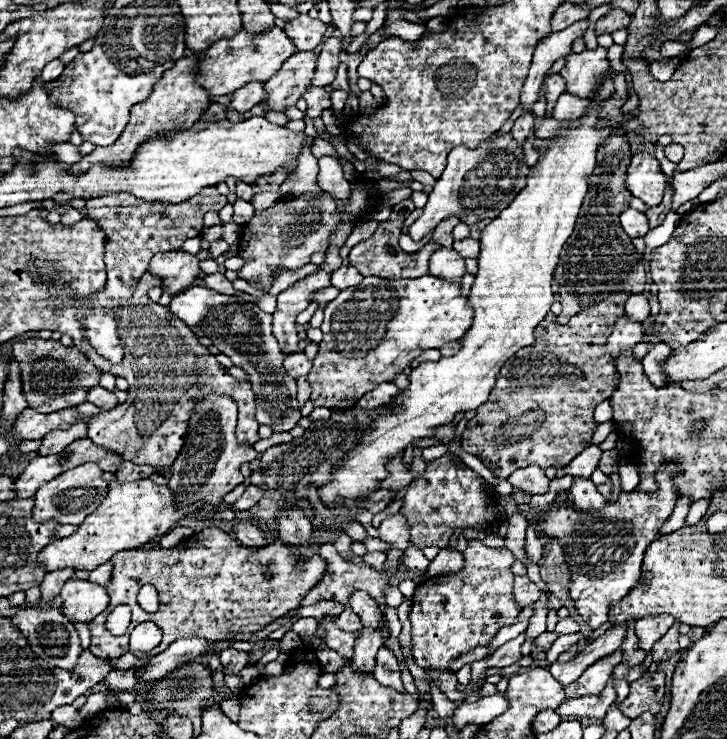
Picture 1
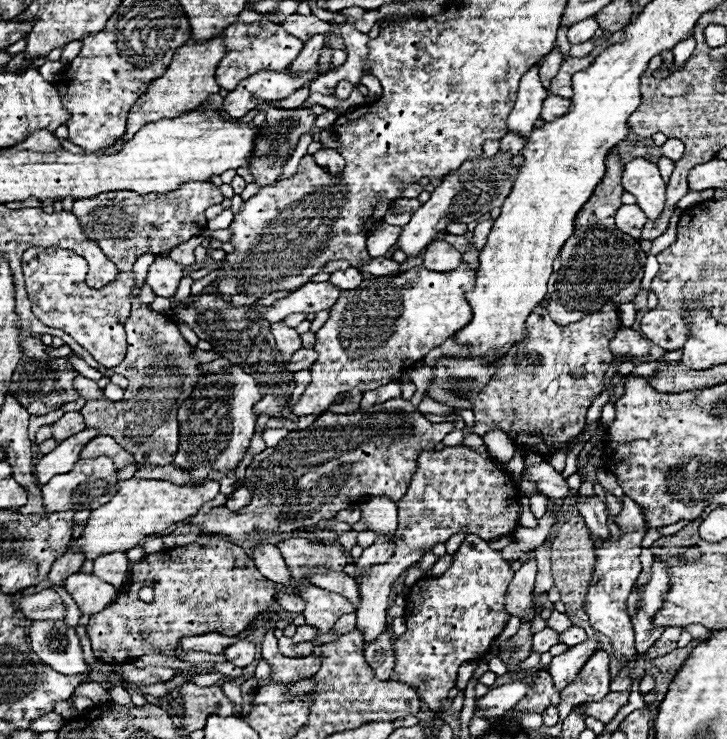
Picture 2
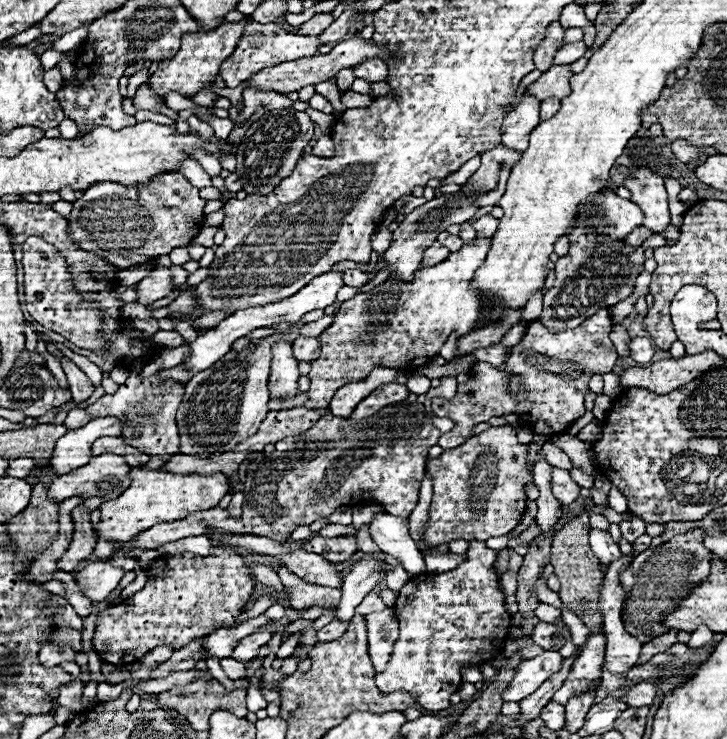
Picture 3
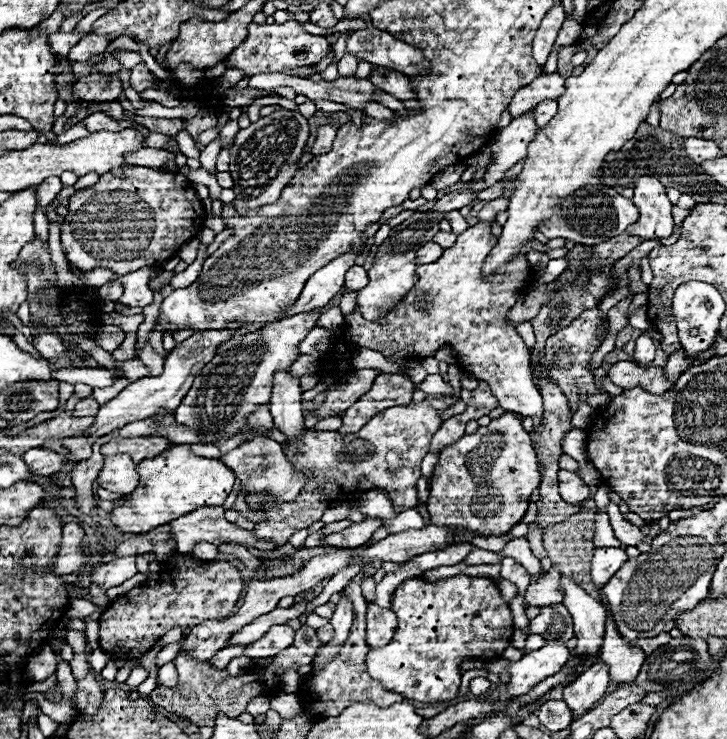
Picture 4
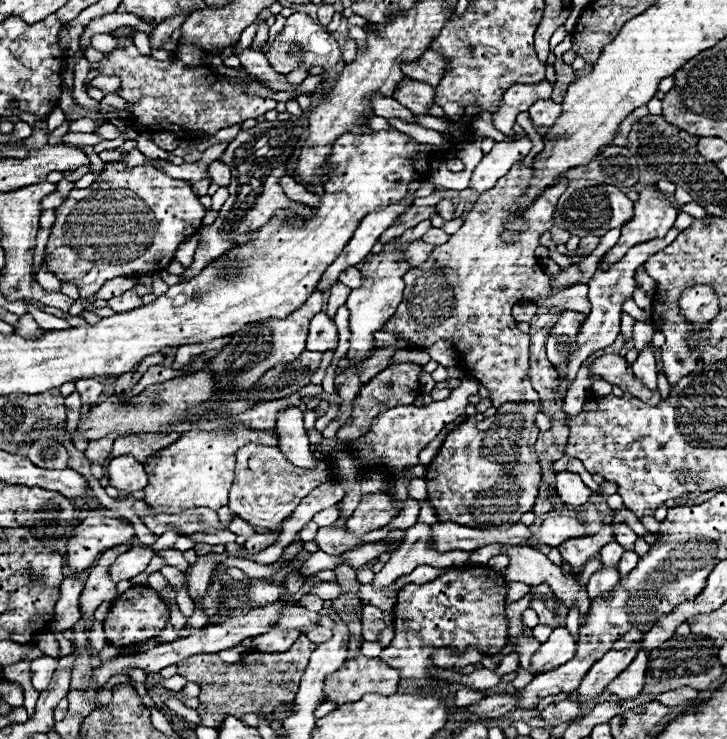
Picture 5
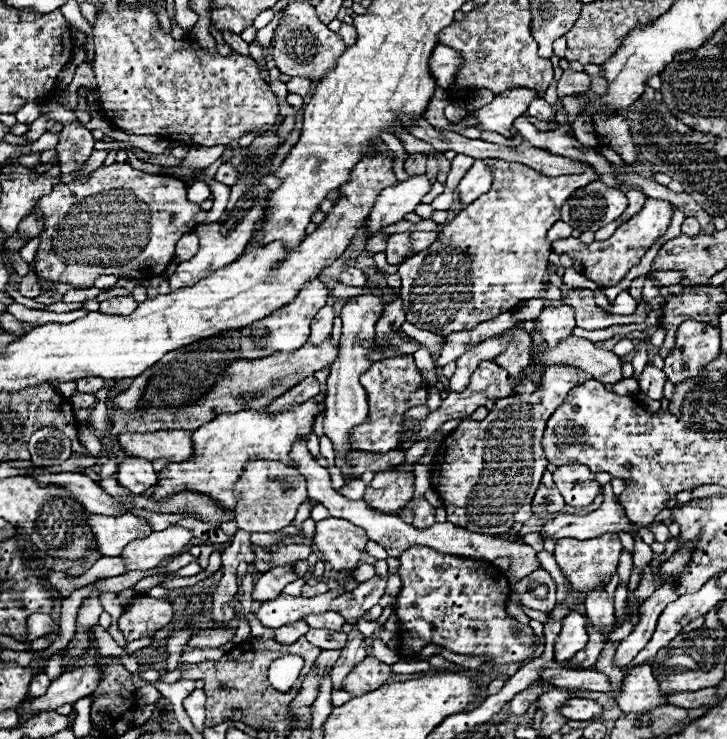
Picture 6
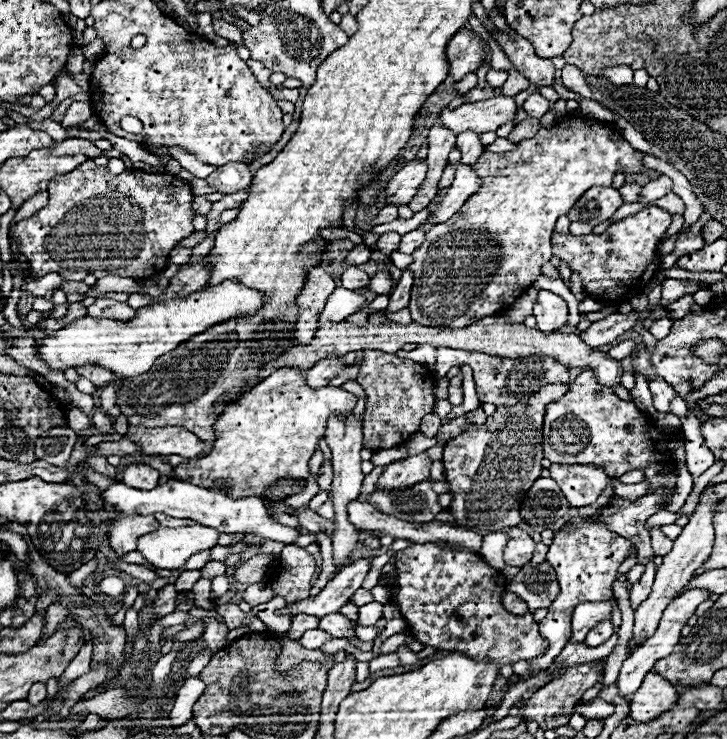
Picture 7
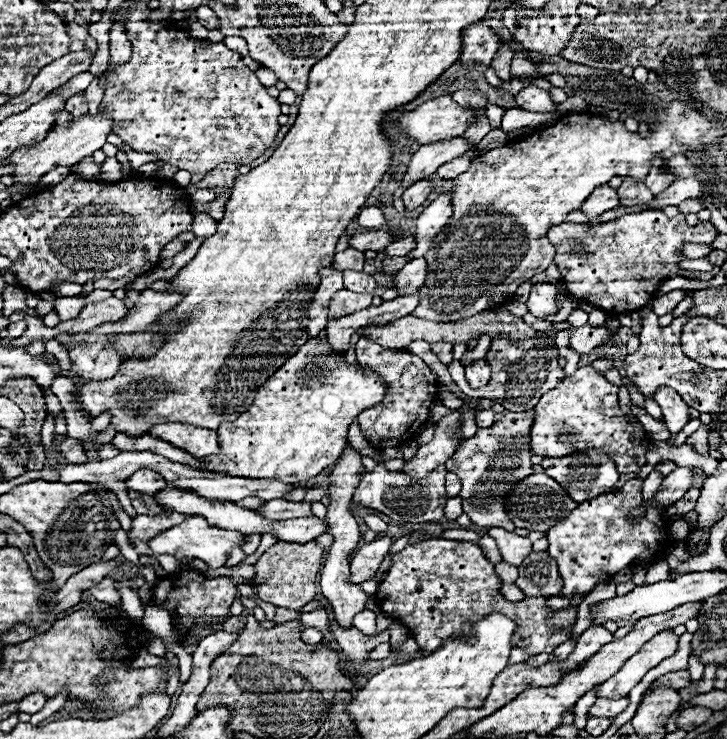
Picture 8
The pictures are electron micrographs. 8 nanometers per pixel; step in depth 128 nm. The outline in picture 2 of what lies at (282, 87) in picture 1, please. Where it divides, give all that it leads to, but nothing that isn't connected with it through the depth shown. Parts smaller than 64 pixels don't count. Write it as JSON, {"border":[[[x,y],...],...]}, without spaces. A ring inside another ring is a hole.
{"border":[[[326,32],[326,34],[316,34],[312,36],[306,46],[302,48],[302,54],[298,54],[298,58],[292,62],[292,66],[288,66],[288,70],[310,70],[310,66],[314,66],[314,62],[318,62],[320,58],[320,50],[324,46],[328,46],[328,40],[334,38],[334,32]]]}

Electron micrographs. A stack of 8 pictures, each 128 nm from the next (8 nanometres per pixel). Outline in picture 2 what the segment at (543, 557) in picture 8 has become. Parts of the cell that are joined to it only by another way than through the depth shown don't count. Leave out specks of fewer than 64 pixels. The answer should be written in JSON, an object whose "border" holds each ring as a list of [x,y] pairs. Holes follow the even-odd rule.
{"border":[[[544,628],[540,630],[538,634],[534,634],[534,644],[532,644],[532,650],[542,654],[542,652],[548,652],[554,644],[558,644],[558,632],[554,632],[552,628]]]}

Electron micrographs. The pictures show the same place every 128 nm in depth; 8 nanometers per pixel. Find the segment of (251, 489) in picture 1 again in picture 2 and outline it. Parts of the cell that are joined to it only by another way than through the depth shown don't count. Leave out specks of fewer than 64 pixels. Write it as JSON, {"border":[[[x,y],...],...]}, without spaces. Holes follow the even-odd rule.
{"border":[[[242,486],[242,488],[238,488],[234,494],[230,494],[230,498],[228,498],[228,502],[226,502],[226,508],[228,508],[228,510],[242,510],[244,506],[250,504],[250,500],[252,500],[252,494]]]}

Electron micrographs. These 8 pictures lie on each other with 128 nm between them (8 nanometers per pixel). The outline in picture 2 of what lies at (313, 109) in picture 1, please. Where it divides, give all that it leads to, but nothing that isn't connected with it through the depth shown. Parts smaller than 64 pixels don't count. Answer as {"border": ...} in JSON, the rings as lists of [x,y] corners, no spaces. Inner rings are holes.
{"border":[[[278,108],[266,110],[266,122],[258,126],[254,150],[252,150],[252,156],[248,158],[248,170],[254,176],[254,184],[270,186],[280,178],[282,166],[288,160],[288,154],[296,148],[298,140],[312,130],[314,120],[316,120],[316,114],[312,114],[312,110],[278,110]]]}

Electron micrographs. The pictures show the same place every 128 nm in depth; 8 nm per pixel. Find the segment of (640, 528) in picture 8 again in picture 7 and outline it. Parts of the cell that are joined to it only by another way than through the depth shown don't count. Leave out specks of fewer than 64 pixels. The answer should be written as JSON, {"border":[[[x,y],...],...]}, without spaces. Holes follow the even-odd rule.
{"border":[[[576,516],[570,518],[560,530],[554,532],[554,540],[550,544],[550,550],[546,554],[546,560],[550,566],[554,566],[558,584],[560,584],[560,594],[558,598],[550,604],[548,616],[540,620],[540,630],[546,642],[550,642],[550,650],[546,654],[534,658],[532,664],[532,674],[538,674],[542,668],[550,666],[552,660],[562,652],[566,642],[572,636],[572,612],[578,604],[582,602],[602,602],[612,598],[612,582],[616,580],[616,570],[618,566],[634,552],[634,544],[616,532],[608,530],[606,522],[596,520],[594,516]]]}

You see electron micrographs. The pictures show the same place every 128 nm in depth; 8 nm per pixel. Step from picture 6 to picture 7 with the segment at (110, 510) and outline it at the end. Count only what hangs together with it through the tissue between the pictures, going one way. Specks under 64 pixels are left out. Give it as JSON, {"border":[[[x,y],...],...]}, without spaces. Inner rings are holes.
{"border":[[[172,478],[166,484],[156,486],[154,490],[136,490],[136,488],[130,488],[130,486],[122,484],[122,482],[116,482],[108,490],[104,490],[102,496],[108,504],[114,506],[114,510],[124,512],[124,514],[164,512],[166,516],[196,520],[204,526],[216,528],[216,530],[226,532],[226,534],[250,534],[250,536],[260,536],[260,538],[284,542],[284,544],[294,544],[298,540],[298,536],[302,534],[300,528],[290,528],[290,526],[282,526],[280,522],[276,522],[268,514],[268,510],[264,508],[262,498],[256,498],[256,496],[232,498],[228,494],[212,492],[212,490],[194,486],[190,482],[180,482],[180,480],[172,480]]]}

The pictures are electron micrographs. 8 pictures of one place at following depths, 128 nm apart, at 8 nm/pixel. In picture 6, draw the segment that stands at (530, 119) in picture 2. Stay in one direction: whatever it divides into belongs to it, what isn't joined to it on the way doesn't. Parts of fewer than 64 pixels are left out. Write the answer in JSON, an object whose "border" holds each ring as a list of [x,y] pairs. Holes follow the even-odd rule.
{"border":[[[476,160],[474,166],[464,174],[464,178],[458,182],[458,202],[460,204],[470,204],[474,198],[486,194],[492,184],[492,174],[490,168],[486,166],[484,160]]]}

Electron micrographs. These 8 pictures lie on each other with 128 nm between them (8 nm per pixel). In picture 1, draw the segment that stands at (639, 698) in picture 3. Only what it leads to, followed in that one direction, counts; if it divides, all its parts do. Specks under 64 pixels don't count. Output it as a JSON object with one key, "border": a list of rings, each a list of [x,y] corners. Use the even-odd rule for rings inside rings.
{"border":[[[608,680],[606,690],[596,696],[582,696],[574,700],[564,700],[558,706],[558,714],[562,714],[562,720],[580,720],[584,716],[604,720],[608,708],[616,702],[616,690],[612,688],[612,680]]]}

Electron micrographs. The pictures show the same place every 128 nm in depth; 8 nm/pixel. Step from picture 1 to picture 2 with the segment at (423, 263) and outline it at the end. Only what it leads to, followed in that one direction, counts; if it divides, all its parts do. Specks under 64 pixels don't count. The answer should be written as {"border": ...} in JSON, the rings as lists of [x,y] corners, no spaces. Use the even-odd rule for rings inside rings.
{"border":[[[398,198],[398,200],[394,200],[392,202],[392,210],[394,210],[394,214],[400,214],[400,212],[412,212],[412,210],[416,210],[418,206],[420,206],[422,202],[418,200],[418,198],[414,198],[414,200],[408,200],[408,198]],[[392,254],[388,256],[380,256],[380,258],[372,258],[366,266],[362,266],[362,272],[370,272],[372,276],[390,276],[398,272],[398,262],[392,260]]]}

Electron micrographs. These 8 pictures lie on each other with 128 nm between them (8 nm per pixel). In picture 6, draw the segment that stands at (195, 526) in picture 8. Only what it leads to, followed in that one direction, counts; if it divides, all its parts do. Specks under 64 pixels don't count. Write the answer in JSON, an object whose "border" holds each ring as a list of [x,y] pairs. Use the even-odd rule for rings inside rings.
{"border":[[[168,526],[166,530],[152,532],[146,538],[130,542],[122,556],[126,560],[128,570],[148,570],[156,568],[164,560],[170,560],[178,552],[184,552],[192,540],[192,530],[182,526]]]}

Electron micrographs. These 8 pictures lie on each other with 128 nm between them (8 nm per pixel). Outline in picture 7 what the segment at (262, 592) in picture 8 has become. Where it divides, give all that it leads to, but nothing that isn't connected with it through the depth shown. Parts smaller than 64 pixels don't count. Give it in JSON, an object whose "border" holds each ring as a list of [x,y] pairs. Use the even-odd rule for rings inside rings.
{"border":[[[284,546],[276,562],[276,570],[270,576],[274,596],[284,596],[288,604],[294,604],[310,596],[310,582],[316,572],[316,560],[300,546]]]}

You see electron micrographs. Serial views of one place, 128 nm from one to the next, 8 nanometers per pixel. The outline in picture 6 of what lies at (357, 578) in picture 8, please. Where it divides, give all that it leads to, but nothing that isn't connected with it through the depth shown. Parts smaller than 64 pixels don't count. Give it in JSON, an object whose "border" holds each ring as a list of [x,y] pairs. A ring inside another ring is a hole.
{"border":[[[344,572],[344,578],[340,578],[334,588],[330,588],[324,594],[312,596],[312,598],[280,594],[278,598],[264,602],[262,608],[256,612],[256,618],[268,628],[280,628],[290,622],[302,620],[308,614],[324,614],[330,610],[332,600],[344,594],[348,580],[354,580],[354,572]]]}

